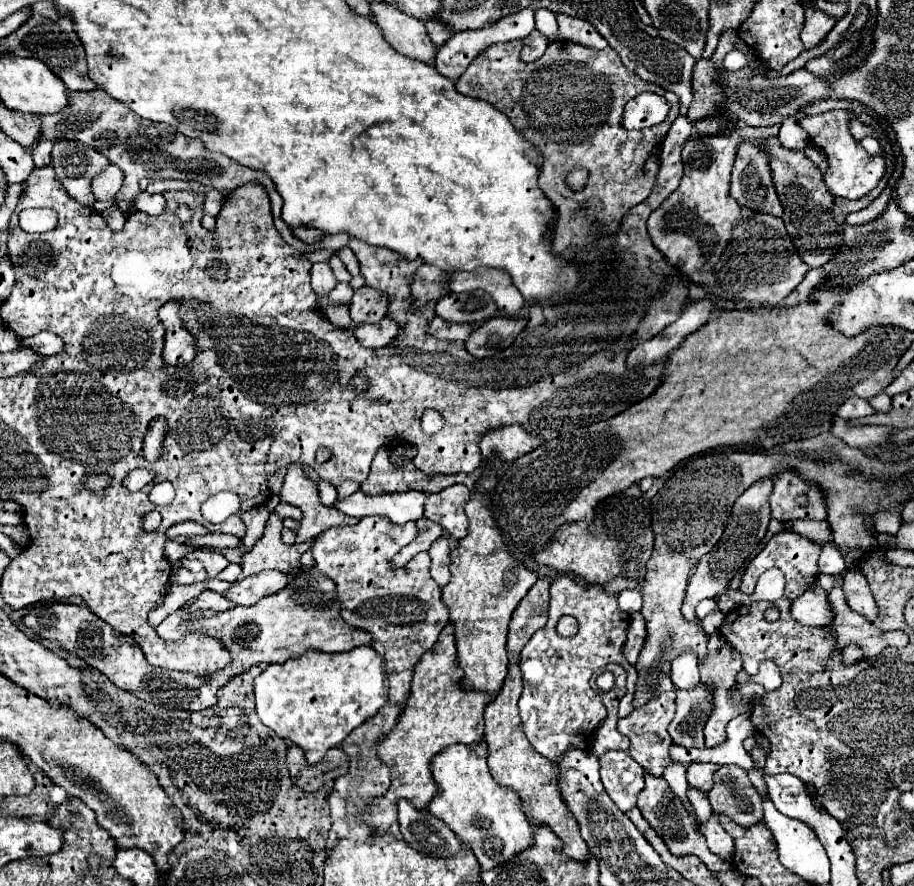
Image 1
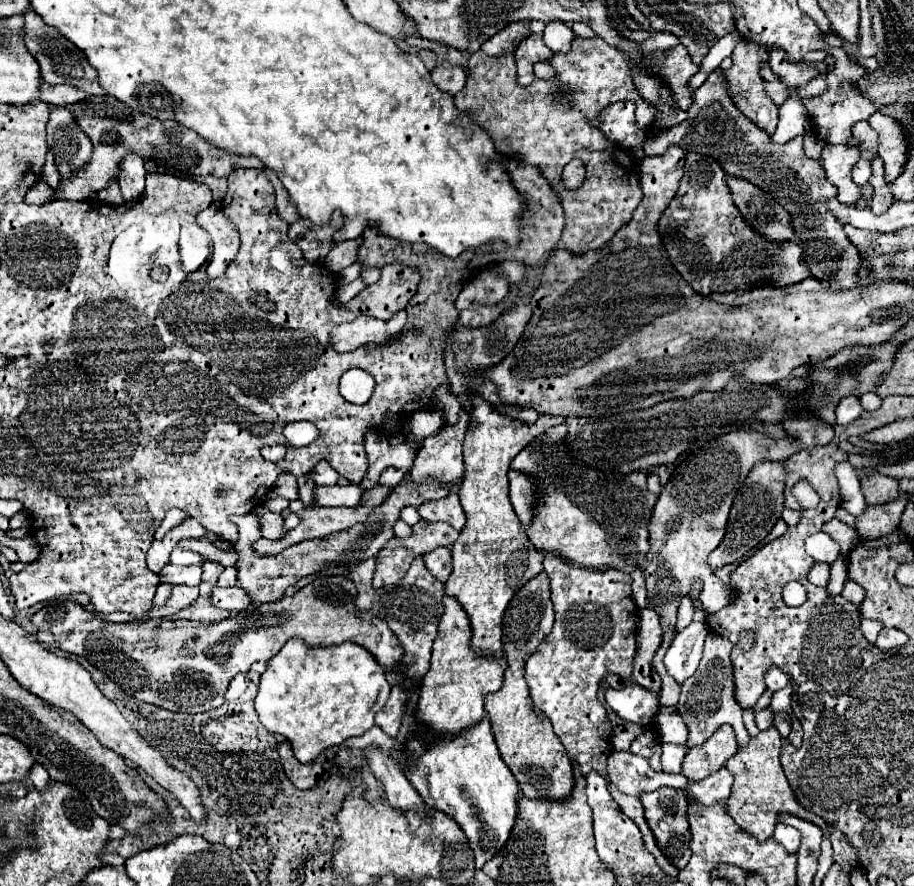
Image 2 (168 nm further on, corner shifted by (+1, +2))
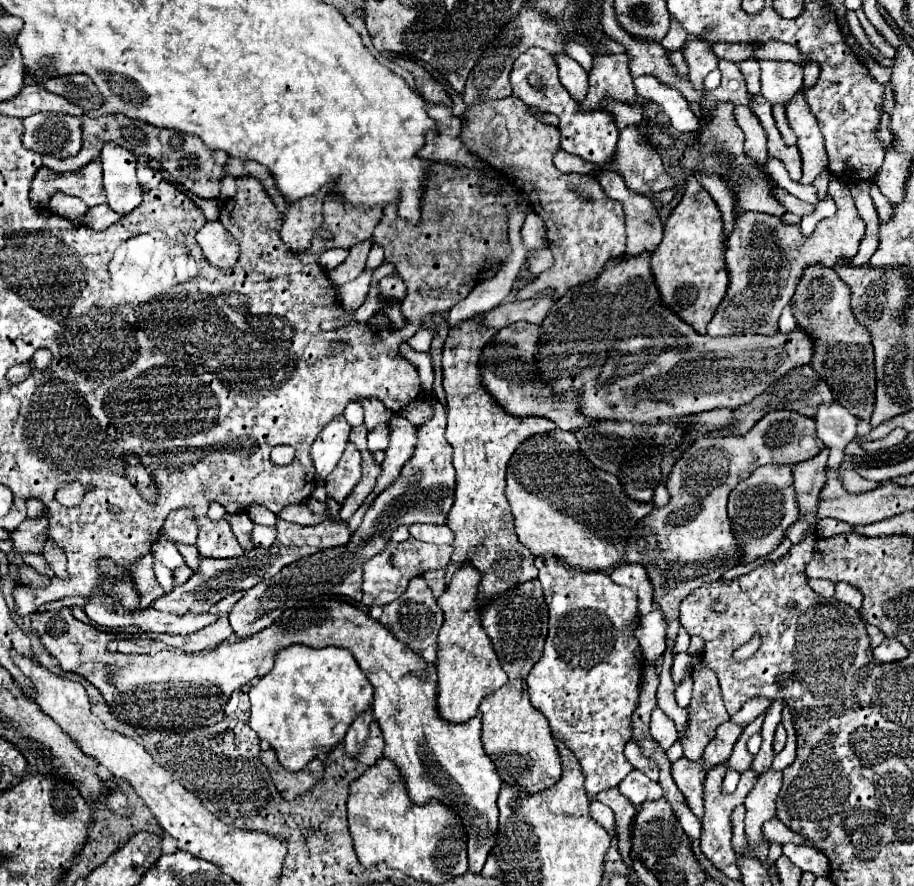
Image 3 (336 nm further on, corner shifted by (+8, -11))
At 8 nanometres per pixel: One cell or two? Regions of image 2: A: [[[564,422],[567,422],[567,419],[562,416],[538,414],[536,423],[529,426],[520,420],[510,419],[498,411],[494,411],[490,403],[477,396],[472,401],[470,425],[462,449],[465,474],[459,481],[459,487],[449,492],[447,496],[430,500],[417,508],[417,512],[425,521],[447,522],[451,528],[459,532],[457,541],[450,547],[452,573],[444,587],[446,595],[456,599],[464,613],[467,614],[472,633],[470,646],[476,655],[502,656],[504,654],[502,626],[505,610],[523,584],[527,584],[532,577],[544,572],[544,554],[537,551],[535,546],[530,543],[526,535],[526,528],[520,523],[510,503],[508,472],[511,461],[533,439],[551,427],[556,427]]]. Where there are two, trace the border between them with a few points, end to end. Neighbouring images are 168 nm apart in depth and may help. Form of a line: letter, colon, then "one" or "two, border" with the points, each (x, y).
A: two, border (456, 490), (459, 504), (465, 516), (465, 523), (460, 532)

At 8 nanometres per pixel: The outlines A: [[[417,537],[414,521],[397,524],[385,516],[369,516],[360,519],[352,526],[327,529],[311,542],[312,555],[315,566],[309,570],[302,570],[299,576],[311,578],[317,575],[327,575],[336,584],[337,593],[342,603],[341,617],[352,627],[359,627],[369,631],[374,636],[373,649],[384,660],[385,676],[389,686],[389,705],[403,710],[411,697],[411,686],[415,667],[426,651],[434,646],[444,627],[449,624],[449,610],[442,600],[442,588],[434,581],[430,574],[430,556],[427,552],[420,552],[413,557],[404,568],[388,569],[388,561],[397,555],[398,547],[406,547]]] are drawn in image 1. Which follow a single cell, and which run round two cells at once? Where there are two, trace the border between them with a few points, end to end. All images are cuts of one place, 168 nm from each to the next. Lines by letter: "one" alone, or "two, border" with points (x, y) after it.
A: one

